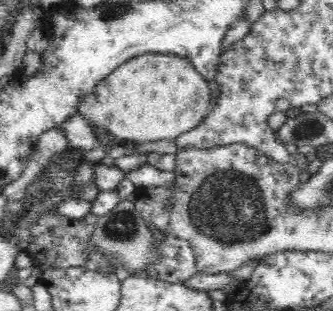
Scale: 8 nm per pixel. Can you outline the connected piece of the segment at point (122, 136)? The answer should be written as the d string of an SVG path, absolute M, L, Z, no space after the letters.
M143 53L102 79L92 93L83 96L77 112L93 127L107 131L117 142L130 146L160 139L175 140L199 126L208 115L212 104L207 82L188 58Z

